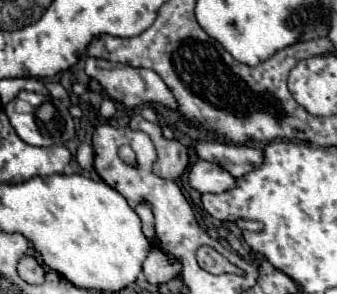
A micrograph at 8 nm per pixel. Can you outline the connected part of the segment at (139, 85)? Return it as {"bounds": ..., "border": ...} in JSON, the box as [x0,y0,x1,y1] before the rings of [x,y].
{"bounds":[85,57,177,109],"border":[[[87,57],[87,61],[85,61],[85,73],[89,77],[97,79],[103,85],[103,89],[109,93],[111,99],[121,101],[127,107],[139,107],[141,103],[155,101],[155,103],[163,103],[163,105],[167,105],[171,109],[177,109],[177,103],[175,103],[171,91],[167,89],[167,85],[163,83],[163,79],[155,71],[151,71],[151,69],[133,69],[133,67],[123,65],[123,63],[111,63],[111,61]]]}

